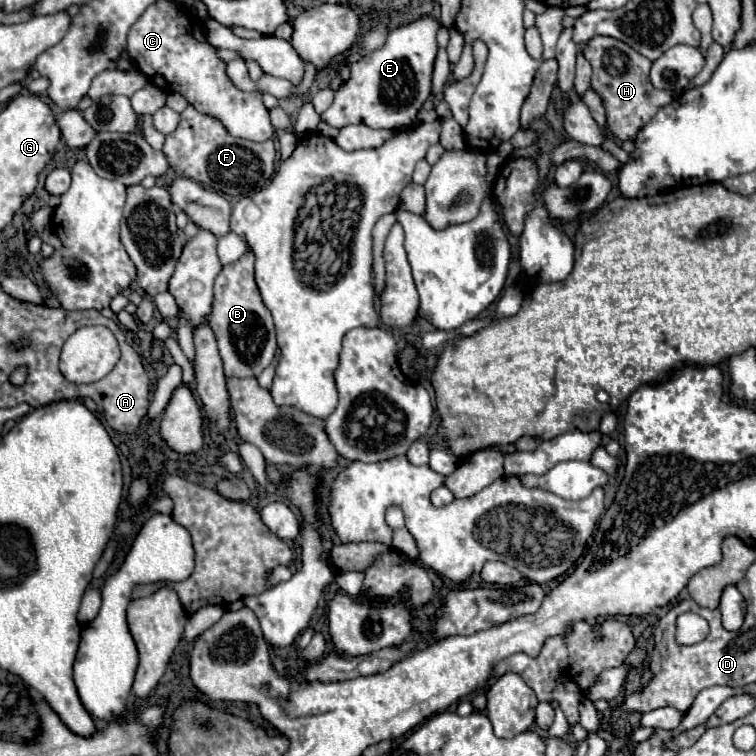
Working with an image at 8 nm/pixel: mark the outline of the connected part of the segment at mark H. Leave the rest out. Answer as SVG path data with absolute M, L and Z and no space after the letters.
M593 37L583 49L585 59L593 67L591 87L603 99L607 113L607 129L619 141L635 139L637 131L657 113L659 107L673 101L671 91L659 91L649 81L651 61L631 49L627 43L613 37Z

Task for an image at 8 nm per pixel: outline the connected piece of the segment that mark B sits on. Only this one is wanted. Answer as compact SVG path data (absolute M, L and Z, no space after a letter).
M245 253L237 263L225 265L215 279L213 311L209 315L211 329L217 337L219 355L223 359L225 377L259 377L275 357L275 327L267 307L261 301L257 283L253 279L253 253Z

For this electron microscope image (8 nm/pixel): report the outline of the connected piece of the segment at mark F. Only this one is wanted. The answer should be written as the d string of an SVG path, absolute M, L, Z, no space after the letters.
M189 105L181 113L179 127L167 135L163 151L169 159L169 165L177 175L199 181L219 193L239 197L251 191L265 187L275 173L275 143L271 139L255 143L249 139L239 139L229 135L223 123L211 115L199 113Z

